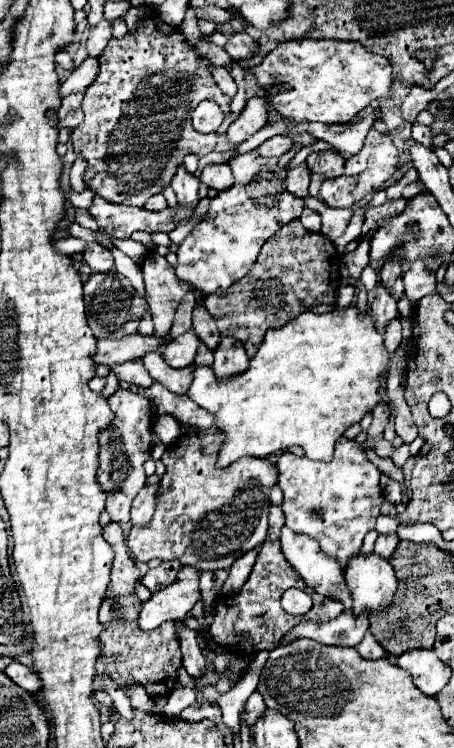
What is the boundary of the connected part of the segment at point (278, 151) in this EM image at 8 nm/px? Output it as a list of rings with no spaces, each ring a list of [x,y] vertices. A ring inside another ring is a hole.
[[[275,136],[275,138],[269,138],[267,142],[263,142],[257,150],[261,156],[283,156],[285,152],[289,152],[293,146],[293,140],[289,136]]]

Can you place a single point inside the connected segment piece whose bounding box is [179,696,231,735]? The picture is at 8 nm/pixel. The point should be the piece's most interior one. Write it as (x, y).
(201, 709)

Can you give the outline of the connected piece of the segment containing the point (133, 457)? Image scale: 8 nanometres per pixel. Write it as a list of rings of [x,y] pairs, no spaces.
[[[119,388],[111,398],[109,406],[115,412],[115,426],[107,428],[99,436],[101,454],[99,454],[99,472],[97,482],[101,490],[107,494],[107,514],[113,522],[129,522],[131,502],[145,486],[145,470],[143,462],[151,456],[151,424],[153,412],[151,402],[141,392],[131,392]]]

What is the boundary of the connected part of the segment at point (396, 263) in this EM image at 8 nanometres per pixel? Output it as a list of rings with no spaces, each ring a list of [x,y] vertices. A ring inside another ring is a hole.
[[[387,258],[381,268],[381,282],[391,288],[393,296],[399,300],[403,296],[403,268],[401,260],[397,258]]]

